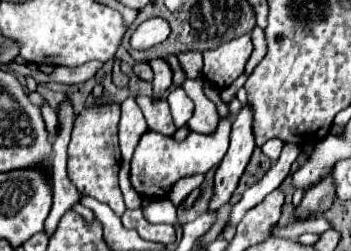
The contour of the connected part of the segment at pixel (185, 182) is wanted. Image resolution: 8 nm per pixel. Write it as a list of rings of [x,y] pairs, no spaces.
[[[191,175],[191,177],[185,177],[185,179],[177,181],[168,194],[173,205],[179,207],[179,203],[181,203],[193,189],[197,189],[197,187],[203,183],[203,179],[205,179],[203,175]]]

